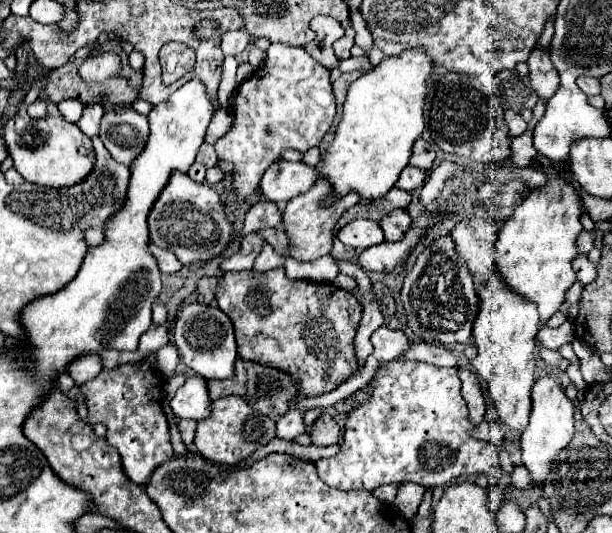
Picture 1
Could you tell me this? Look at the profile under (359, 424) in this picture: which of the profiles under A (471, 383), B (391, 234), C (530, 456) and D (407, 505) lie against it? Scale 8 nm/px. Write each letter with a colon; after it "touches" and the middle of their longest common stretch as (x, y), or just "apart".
A: touches (464, 398)
B: apart
C: apart
D: touches (413, 482)

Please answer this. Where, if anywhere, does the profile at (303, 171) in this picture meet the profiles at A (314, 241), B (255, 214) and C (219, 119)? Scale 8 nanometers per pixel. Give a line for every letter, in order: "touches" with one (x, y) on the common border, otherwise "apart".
A: touches (304, 192)
B: touches (269, 199)
C: apart

